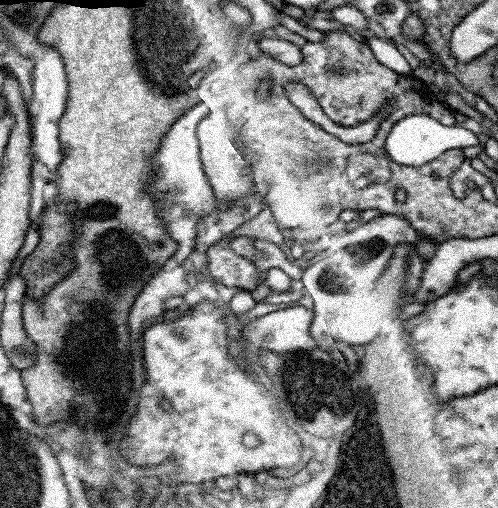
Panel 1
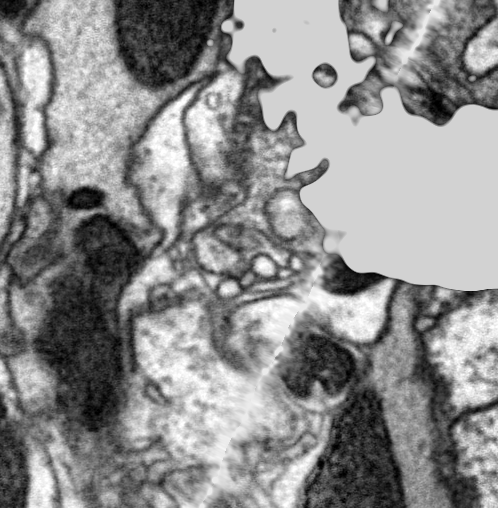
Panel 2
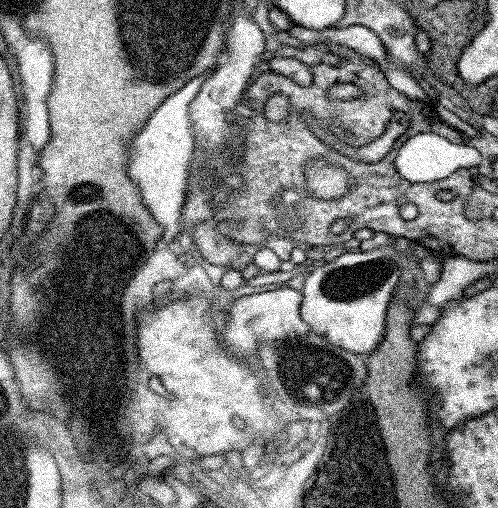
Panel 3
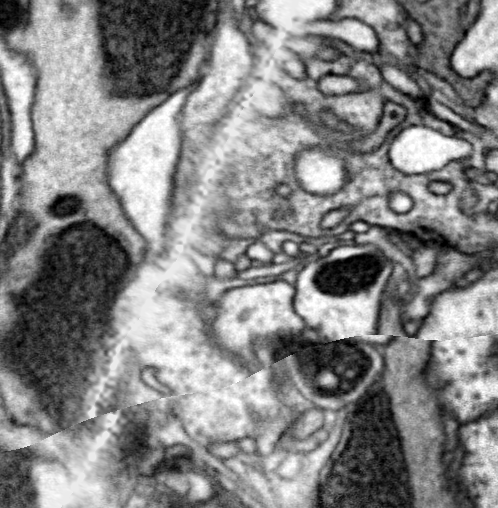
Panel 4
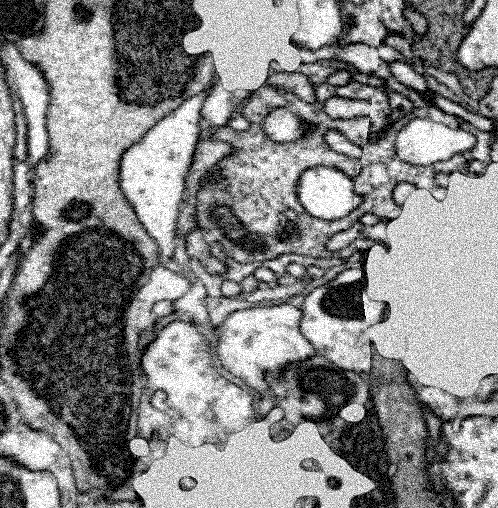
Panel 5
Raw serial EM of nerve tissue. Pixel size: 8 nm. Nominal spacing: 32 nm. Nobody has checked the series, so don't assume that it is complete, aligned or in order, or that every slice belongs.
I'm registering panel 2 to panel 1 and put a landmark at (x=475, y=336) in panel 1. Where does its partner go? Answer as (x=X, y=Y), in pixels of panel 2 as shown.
(x=488, y=349)

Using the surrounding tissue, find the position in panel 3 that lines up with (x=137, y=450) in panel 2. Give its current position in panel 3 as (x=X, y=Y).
(x=140, y=443)

